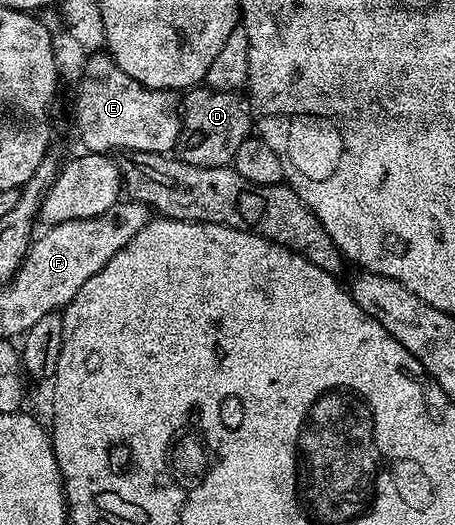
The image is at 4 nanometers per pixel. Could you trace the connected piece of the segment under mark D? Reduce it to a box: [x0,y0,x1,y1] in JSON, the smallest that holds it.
[177,85,255,168]

